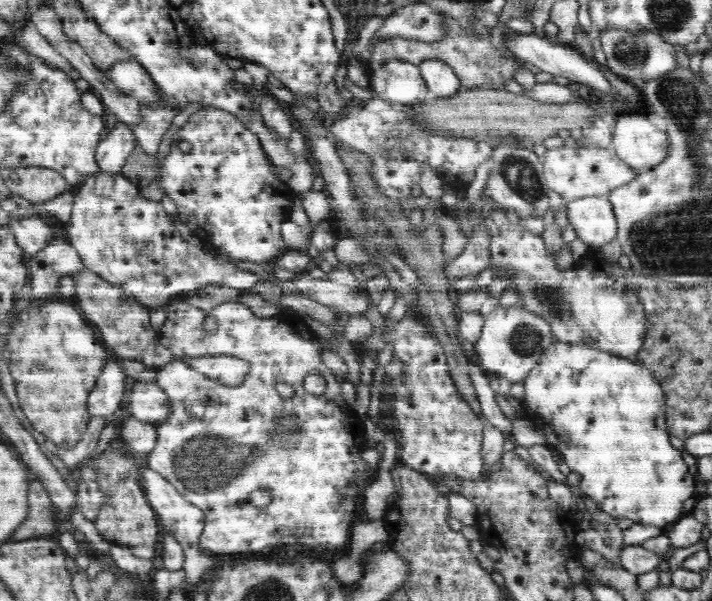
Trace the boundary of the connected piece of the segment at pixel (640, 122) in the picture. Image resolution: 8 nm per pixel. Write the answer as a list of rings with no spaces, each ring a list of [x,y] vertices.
[[[619,113],[615,129],[611,137],[611,148],[630,167],[640,172],[652,169],[669,156],[667,124],[655,113]]]

